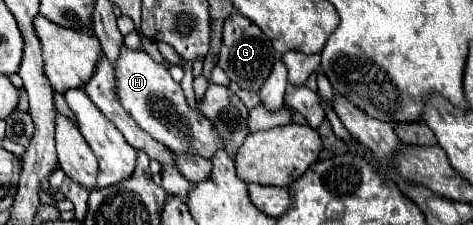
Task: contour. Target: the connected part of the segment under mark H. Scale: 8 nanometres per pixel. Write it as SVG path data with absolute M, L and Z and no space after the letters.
M121 45L115 61L115 87L119 103L135 119L135 123L153 139L167 145L173 153L197 153L205 159L211 159L215 151L223 147L223 139L215 125L187 105L181 85L173 81L167 69L155 63L145 51L135 51L127 45Z

